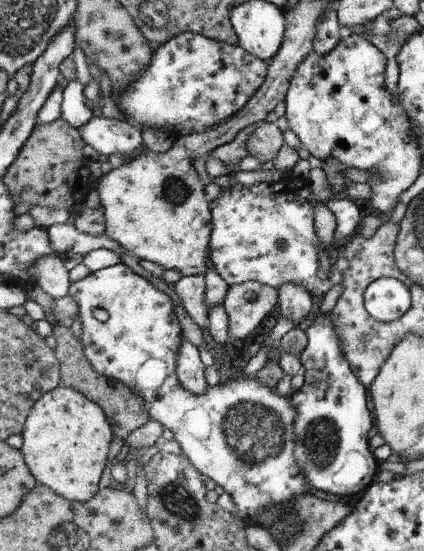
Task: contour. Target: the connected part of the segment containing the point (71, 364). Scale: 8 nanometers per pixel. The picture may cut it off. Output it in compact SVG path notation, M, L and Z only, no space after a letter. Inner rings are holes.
M59 323L53 325L53 334L57 340L57 357L62 365L62 385L77 388L85 397L89 397L90 400L101 405L105 415L109 417L114 436L120 436L126 440L133 431L149 422L149 414L145 411L146 404L137 394L134 394L120 381L112 381L93 369L90 361L83 353L83 344L80 338L74 337L69 328Z

